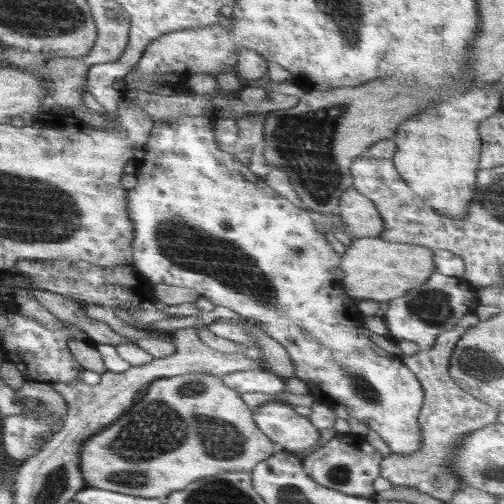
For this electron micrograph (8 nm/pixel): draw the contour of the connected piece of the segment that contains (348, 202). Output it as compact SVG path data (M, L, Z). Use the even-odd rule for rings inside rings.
M349 186L349 189L342 194L336 211L344 223L344 231L353 238L378 237L384 230L384 221L382 221L374 202L360 194L352 186Z

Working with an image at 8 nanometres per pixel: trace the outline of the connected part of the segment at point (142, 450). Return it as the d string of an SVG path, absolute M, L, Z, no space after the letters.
M184 374L184 376L180 376L180 380L178 380L178 376L157 379L147 388L146 404L144 404L144 398L142 398L142 402L138 402L138 404L134 404L134 406L130 408L130 414L134 414L134 416L130 416L128 410L126 410L126 412L124 412L118 420L115 420L112 425L108 425L103 431L88 438L82 444L82 448L80 449L79 470L87 487L106 489L132 497L164 499L168 497L171 492L182 490L186 488L188 484L192 484L195 480L204 477L222 473L251 472L259 462L275 455L278 448L256 427L254 417L252 417L252 411L250 411L249 407L239 398L239 393L236 392L236 390L232 390L228 385L224 384L222 377L208 376L208 374L192 374L192 376L194 376L194 378L190 378L190 374Z

